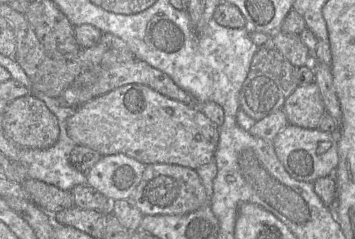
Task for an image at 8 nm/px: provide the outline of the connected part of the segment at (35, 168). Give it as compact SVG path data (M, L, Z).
M33 93L33 95L42 100L48 109L57 117L59 137L57 142L47 149L22 149L20 151L20 163L16 164L24 167L24 175L26 178L40 180L71 192L73 187L87 183L86 173L74 168L69 160L70 153L76 146L76 143L69 137L66 124L67 119L74 114L77 108L63 105L58 97L49 97L43 93Z

